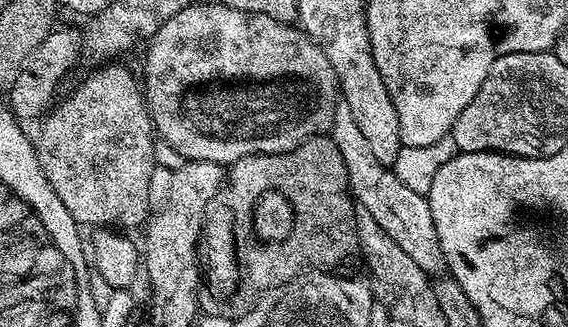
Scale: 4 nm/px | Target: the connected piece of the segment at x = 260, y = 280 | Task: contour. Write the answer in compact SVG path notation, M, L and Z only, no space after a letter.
M316 136L306 138L299 143L297 148L286 150L283 154L250 154L241 160L231 163L225 174L223 187L213 196L211 203L207 205L207 217L203 219L203 232L201 246L207 250L207 266L205 262L205 278L213 285L219 286L219 290L227 298L236 298L239 302L250 303L267 293L268 290L277 290L286 286L292 278L308 268L339 268L342 262L347 262L351 257L360 253L359 237L357 236L357 224L355 223L355 211L357 203L351 196L349 180L345 172L345 160L341 160L341 152L337 152L337 144L329 136Z

